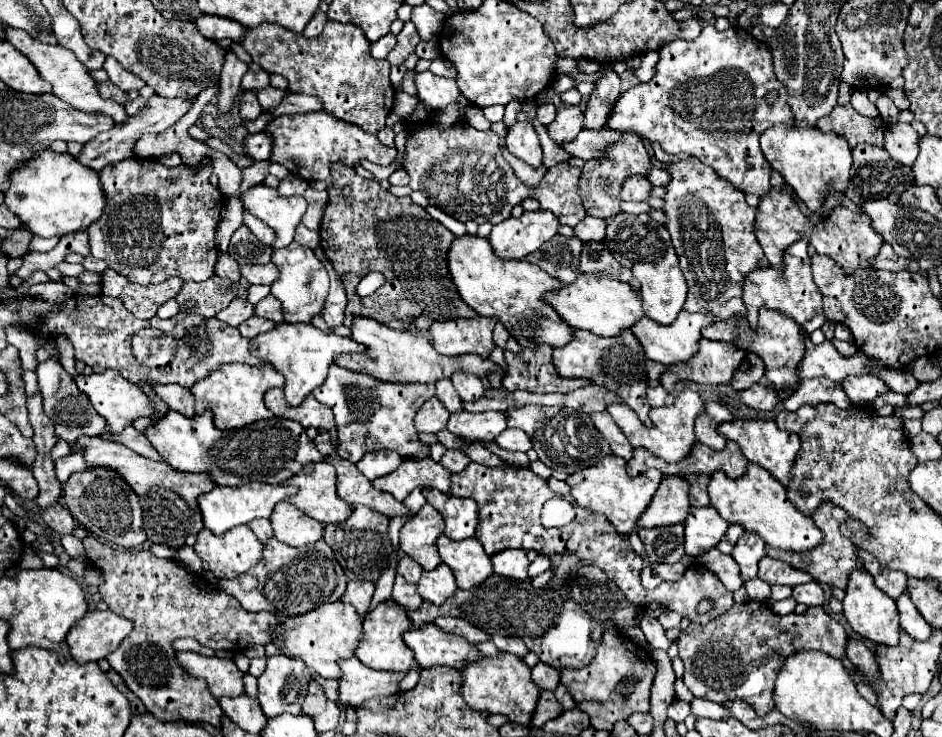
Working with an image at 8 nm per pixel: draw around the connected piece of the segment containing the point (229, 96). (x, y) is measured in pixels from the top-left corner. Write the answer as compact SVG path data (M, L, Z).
M227 50L225 64L221 70L221 88L219 88L219 110L227 112L233 104L235 94L239 92L239 84L243 74L247 72L247 64L241 62L233 50Z

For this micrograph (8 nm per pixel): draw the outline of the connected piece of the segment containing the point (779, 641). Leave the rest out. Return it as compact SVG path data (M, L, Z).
M735 604L731 612L711 620L707 626L689 624L677 638L679 658L685 664L683 682L697 698L723 702L745 700L757 716L767 716L773 704L773 686L785 660L799 650L821 650L837 660L847 656L849 636L845 628L821 606L805 614L775 614L763 604Z

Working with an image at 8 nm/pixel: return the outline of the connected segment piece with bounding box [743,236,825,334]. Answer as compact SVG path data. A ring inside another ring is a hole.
M803 236L803 240L791 244L791 248L787 250L785 260L785 270L779 272L775 268L763 268L763 270L755 270L751 272L751 276L747 276L747 284L743 286L743 302L747 306L749 312L749 326L757 328L757 318L759 318L759 310L765 306L769 310L781 312L783 316L791 318L793 322L797 322L805 332L813 332L817 328L823 326L825 322L825 314L823 314L823 296L813 280L813 272L811 272L811 258L807 254L807 236Z

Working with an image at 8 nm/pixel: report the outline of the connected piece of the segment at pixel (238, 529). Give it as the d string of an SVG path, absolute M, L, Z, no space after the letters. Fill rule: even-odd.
M235 526L231 532L221 536L203 528L197 534L193 548L201 560L209 562L209 570L217 578L233 580L259 564L265 546L249 526Z

